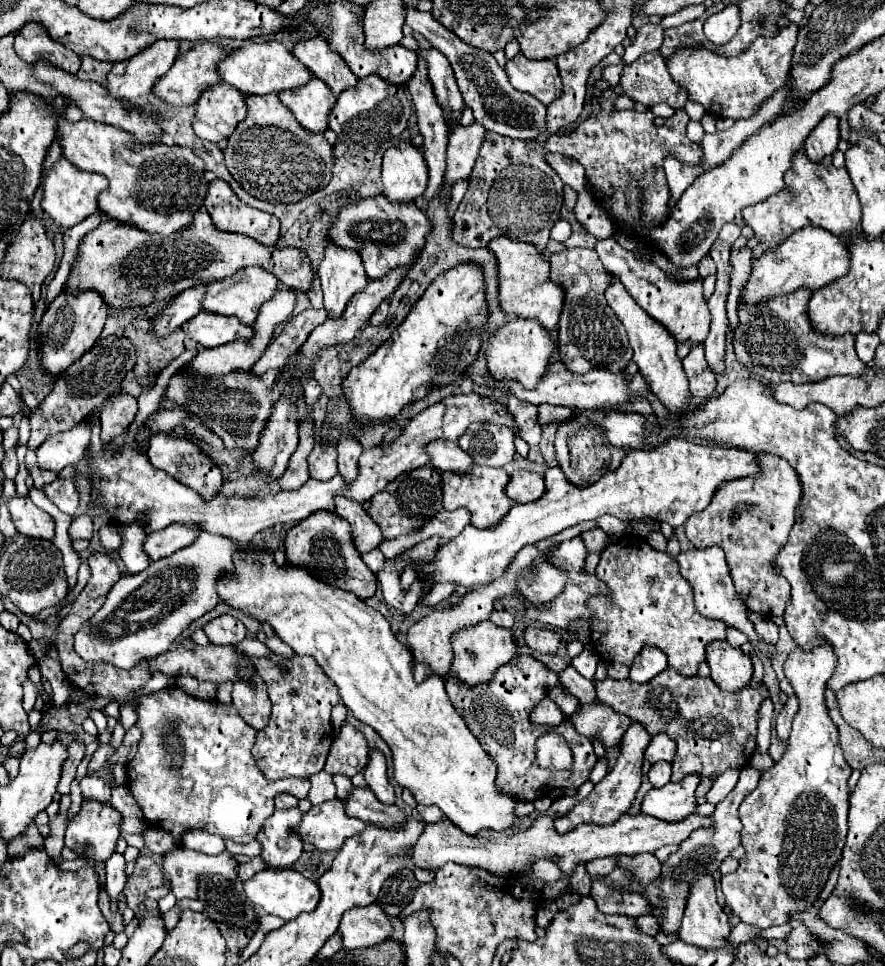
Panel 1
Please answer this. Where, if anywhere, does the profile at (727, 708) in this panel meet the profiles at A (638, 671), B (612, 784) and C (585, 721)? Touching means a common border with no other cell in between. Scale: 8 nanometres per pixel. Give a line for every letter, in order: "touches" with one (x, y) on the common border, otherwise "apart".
A: touches (649, 679)
B: touches (640, 725)
C: touches (616, 711)

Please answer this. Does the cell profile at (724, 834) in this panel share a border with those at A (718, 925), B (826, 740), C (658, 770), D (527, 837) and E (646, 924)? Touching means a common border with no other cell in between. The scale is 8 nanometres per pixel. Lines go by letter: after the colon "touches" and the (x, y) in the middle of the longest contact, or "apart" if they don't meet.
A: touches (687, 895)
B: touches (740, 804)
C: apart
D: touches (697, 829)
E: touches (657, 920)

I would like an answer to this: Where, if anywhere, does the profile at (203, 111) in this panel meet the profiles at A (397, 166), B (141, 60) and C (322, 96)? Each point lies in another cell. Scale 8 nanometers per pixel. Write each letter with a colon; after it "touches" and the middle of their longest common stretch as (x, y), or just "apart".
A: apart
B: apart
C: apart

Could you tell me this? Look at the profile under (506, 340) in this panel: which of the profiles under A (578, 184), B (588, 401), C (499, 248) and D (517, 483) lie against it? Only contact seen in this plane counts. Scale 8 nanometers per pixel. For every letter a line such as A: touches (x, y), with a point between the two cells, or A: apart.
A: apart
B: touches (520, 382)
C: touches (531, 319)
D: apart

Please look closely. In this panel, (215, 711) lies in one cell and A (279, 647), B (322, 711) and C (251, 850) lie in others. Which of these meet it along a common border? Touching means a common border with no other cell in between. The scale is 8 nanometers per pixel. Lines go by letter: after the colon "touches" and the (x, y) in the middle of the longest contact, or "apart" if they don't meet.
A: apart
B: touches (262, 770)
C: touches (243, 843)

